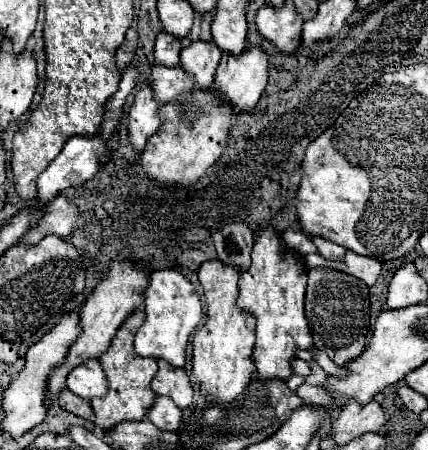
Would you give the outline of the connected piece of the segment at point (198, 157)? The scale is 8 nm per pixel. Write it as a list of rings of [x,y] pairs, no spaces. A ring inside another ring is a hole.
[[[195,89],[193,93],[179,95],[179,99],[173,103],[161,105],[159,117],[161,127],[149,139],[145,151],[141,153],[141,169],[149,179],[165,187],[177,181],[179,187],[185,189],[197,183],[197,179],[201,179],[201,175],[205,175],[205,171],[221,157],[229,135],[233,111],[225,103],[215,99],[213,91]]]

